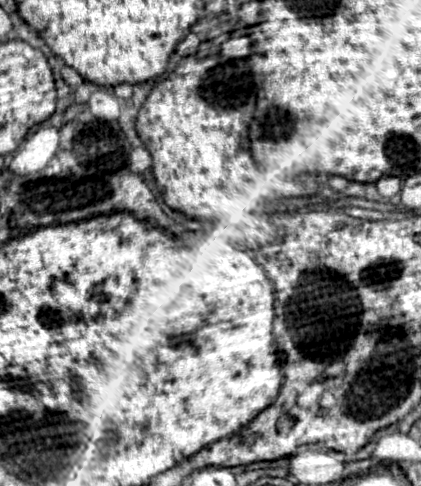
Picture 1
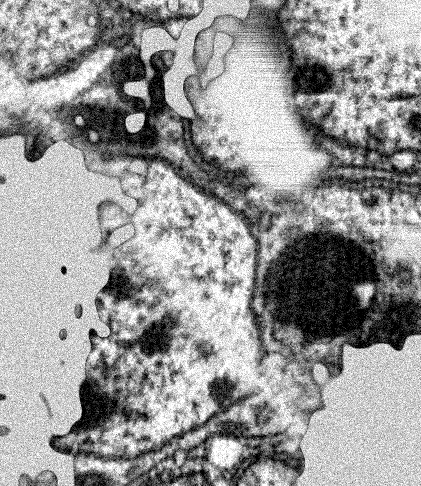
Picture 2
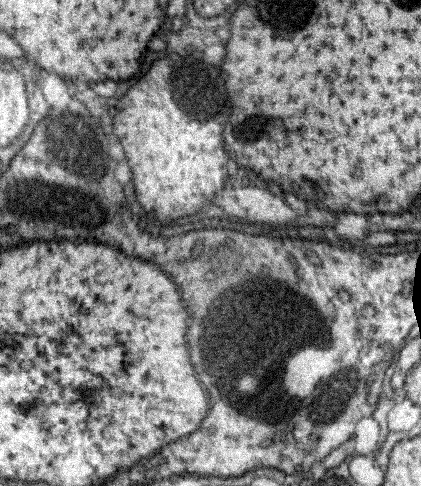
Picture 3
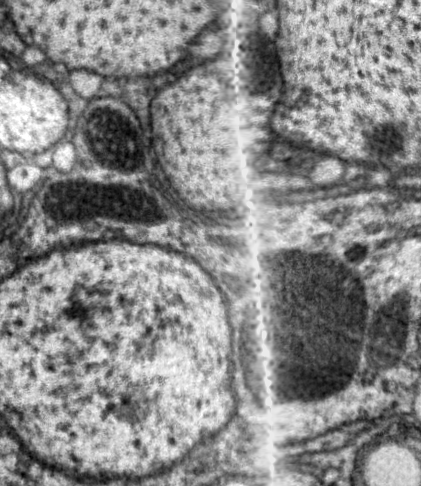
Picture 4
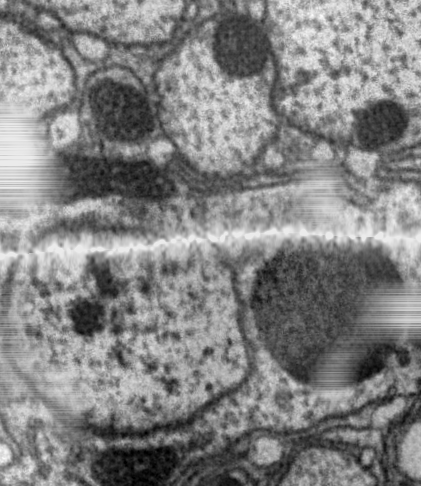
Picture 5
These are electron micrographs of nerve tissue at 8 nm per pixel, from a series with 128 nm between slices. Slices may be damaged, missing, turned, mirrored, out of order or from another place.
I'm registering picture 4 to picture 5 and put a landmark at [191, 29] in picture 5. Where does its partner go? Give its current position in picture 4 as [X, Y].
[203, 62]

